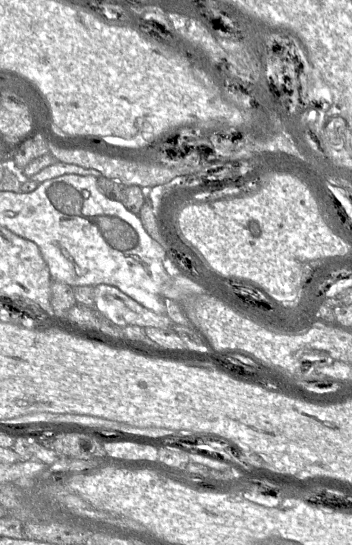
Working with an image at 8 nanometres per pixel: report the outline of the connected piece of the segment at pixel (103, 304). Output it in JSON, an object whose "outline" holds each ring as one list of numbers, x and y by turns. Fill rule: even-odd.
{"outline":[[112,285,94,286,94,301,97,313,119,326,171,329,173,324,166,314,154,313]]}

